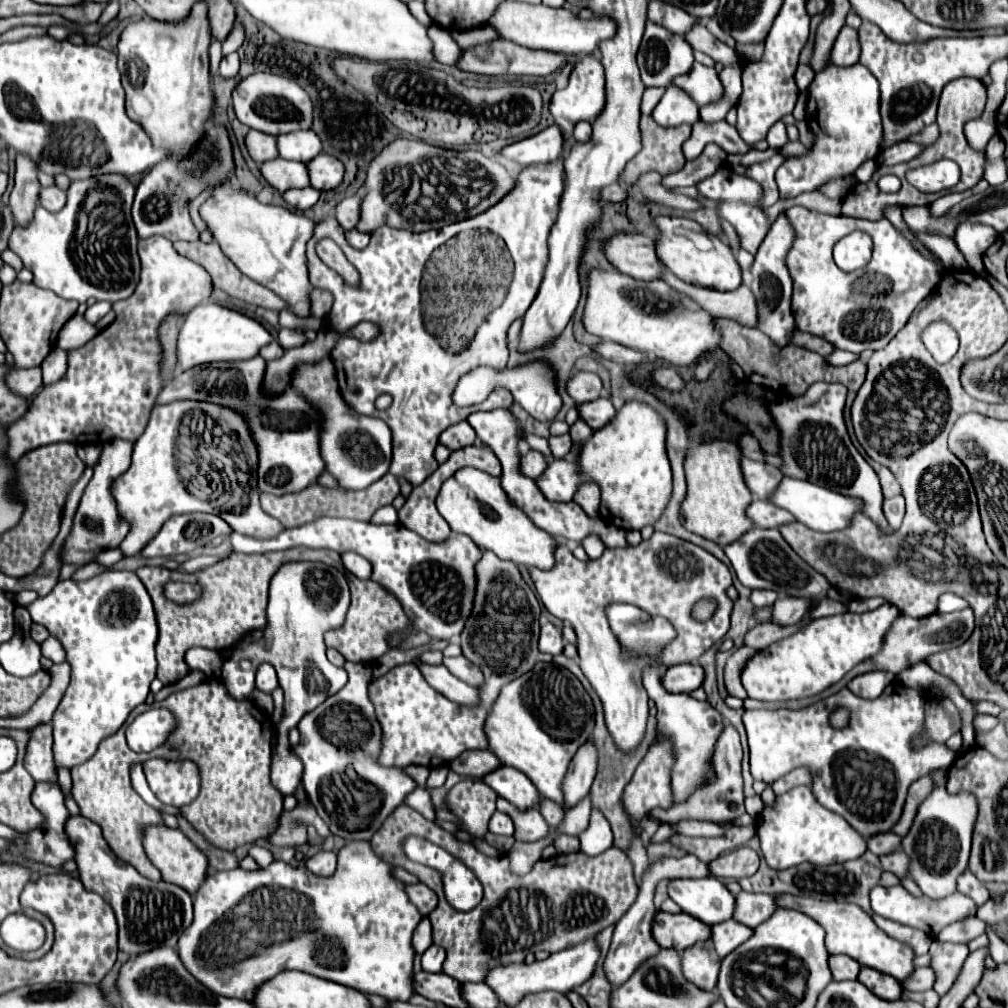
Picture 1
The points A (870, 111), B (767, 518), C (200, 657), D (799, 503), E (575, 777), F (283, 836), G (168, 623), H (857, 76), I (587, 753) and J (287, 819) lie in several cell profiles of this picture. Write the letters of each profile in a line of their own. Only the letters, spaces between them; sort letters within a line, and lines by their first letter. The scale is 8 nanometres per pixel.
A H
B
C
D
E I
F J
G

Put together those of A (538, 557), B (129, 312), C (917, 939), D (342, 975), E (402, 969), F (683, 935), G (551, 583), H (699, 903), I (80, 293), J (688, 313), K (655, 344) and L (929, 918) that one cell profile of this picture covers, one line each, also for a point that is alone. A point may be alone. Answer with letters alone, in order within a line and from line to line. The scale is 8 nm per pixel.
A
B
C
D E
F
G
H
I
J K
L

